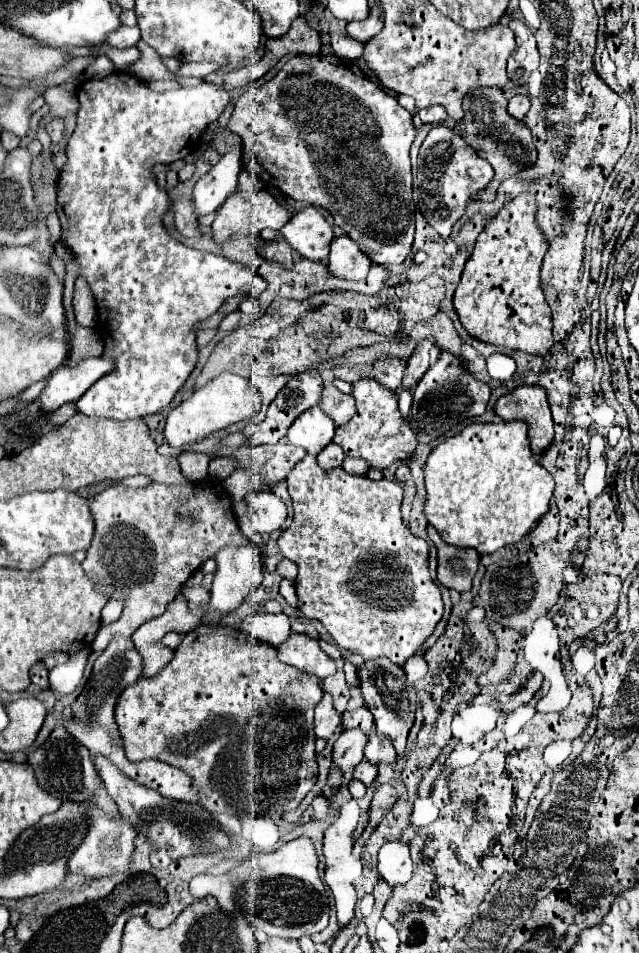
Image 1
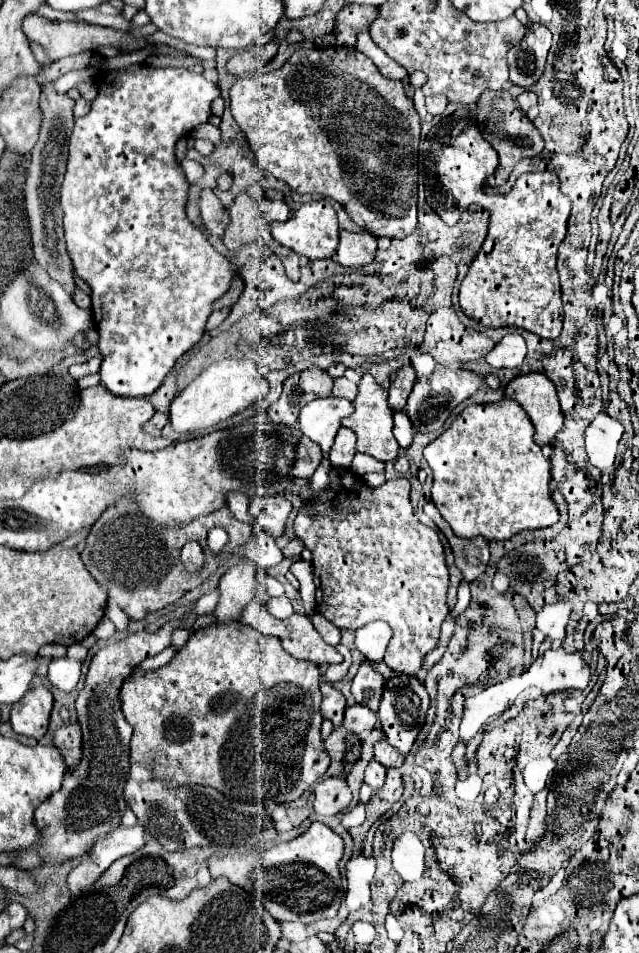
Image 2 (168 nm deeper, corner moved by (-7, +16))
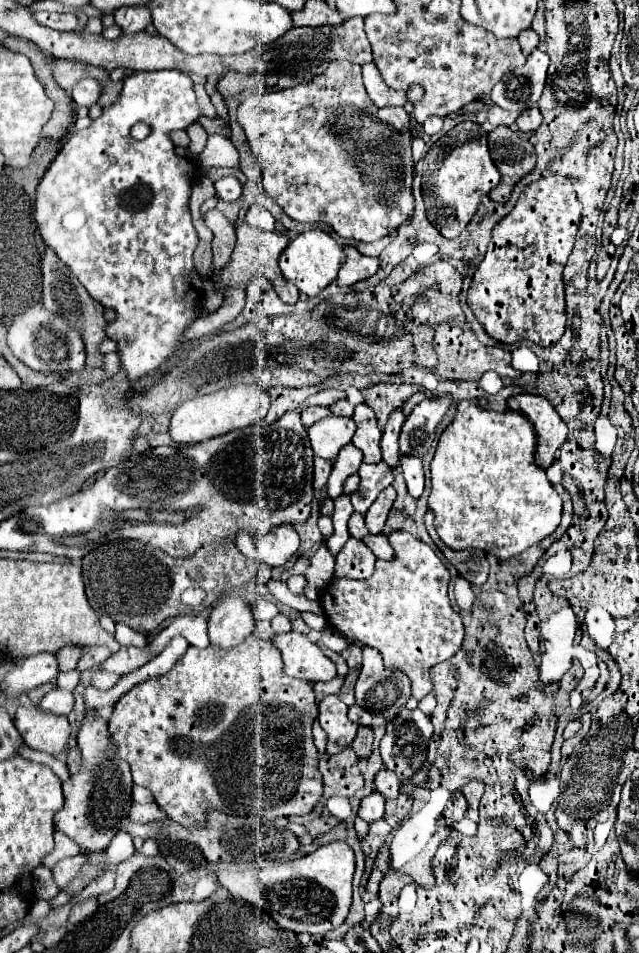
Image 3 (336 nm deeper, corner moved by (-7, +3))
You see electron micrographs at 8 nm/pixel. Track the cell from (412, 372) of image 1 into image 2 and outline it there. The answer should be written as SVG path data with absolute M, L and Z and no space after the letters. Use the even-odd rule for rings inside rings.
M406 364L404 368L392 374L392 384L388 388L388 404L392 410L400 410L406 406L414 382L416 382L416 370L412 364Z

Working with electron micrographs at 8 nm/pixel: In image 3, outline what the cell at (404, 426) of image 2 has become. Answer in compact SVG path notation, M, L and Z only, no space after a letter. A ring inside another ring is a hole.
M402 457L400 459L402 465L402 473L406 479L406 487L408 487L408 495L418 499L424 491L424 467L422 461L416 457Z

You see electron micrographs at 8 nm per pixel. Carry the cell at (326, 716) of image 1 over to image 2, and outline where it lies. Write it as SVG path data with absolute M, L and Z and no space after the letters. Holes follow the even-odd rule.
M322 682L320 690L322 690L322 716L332 720L334 726L340 726L344 718L344 708L346 708L344 694L336 690L330 682Z

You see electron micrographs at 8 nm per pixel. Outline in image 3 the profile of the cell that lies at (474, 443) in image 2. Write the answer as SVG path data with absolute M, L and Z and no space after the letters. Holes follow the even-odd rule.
M466 399L456 403L456 415L454 415L452 423L442 431L442 435L438 439L436 453L434 453L434 461L430 465L432 467L432 491L430 491L430 497L428 497L428 507L436 515L434 527L436 527L438 535L440 535L440 539L448 547L452 547L452 549L472 549L472 547L476 547L476 549L484 549L486 553L496 555L498 559L510 559L510 557L520 555L522 551L526 551L530 545L540 543L544 537L548 537L550 533L556 531L556 527L560 525L560 515L562 515L562 499L554 491L552 483L546 479L546 473L540 467L536 467L534 451L536 451L536 433L532 429L532 423L528 419L524 419L520 413L516 413L516 411L504 411L504 413L488 411L488 409L478 407L472 401L466 401Z

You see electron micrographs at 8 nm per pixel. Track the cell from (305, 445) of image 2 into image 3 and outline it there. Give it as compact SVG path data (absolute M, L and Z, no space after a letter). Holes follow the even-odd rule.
M318 457L314 459L314 489L316 491L322 491L326 487L330 471L332 471L332 461L318 459Z

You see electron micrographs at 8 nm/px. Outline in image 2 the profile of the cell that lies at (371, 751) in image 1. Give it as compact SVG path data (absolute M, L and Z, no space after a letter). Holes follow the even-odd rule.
M382 738L382 740L378 740L378 742L374 744L374 758L376 758L380 764L384 764L386 768L388 768L388 766L398 768L398 766L402 766L402 762L404 762L406 756L402 756L400 752L396 752L396 748L392 748L386 738Z

